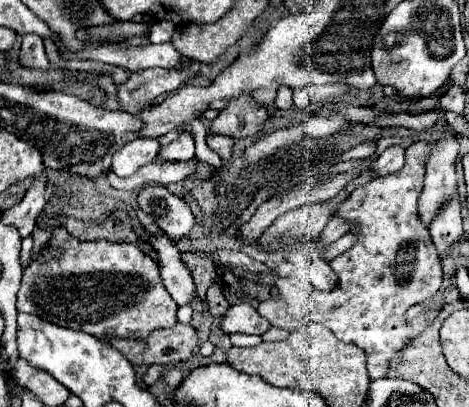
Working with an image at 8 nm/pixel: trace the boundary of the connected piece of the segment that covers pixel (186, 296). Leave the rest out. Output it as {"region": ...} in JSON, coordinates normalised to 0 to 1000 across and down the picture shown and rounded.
{"region":[[[356,580],[330,585],[322,595],[322,604],[339,624],[343,683],[348,683],[356,717],[373,737],[373,747],[377,752],[407,747],[412,727],[416,727],[416,698],[412,698],[407,668],[386,644],[386,619],[365,600],[365,590]]]}

